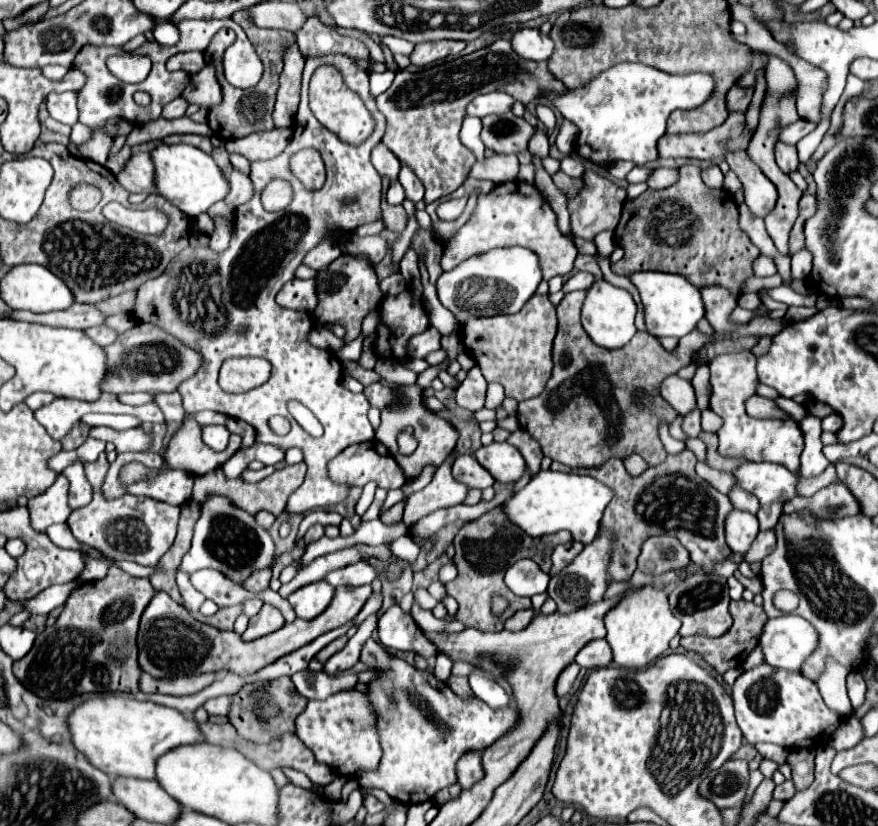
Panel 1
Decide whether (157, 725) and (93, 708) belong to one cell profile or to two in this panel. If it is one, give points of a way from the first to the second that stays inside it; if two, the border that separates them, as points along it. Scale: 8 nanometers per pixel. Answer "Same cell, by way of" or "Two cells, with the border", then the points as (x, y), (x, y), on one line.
Same cell, by way of (125, 713)

